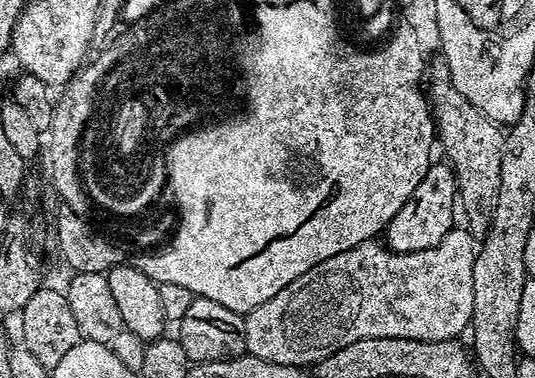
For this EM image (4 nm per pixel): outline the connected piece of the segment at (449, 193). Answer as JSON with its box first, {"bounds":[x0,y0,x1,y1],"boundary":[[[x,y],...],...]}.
{"bounds":[385,163,459,252],"boundary":[[[432,163],[431,168],[421,178],[417,190],[397,210],[397,214],[387,224],[385,229],[385,243],[393,252],[416,252],[429,250],[445,238],[451,229],[456,227],[455,212],[457,216],[457,201],[459,198],[459,182],[455,179],[455,169],[450,163]]]}

